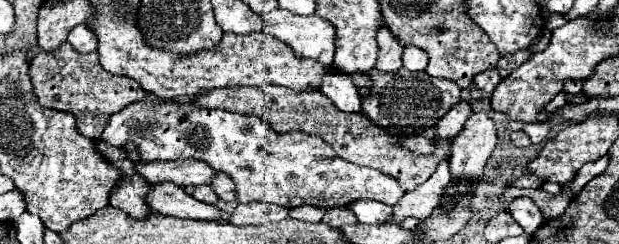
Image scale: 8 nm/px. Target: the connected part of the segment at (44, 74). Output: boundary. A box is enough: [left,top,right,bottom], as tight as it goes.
[30,43,146,139]

